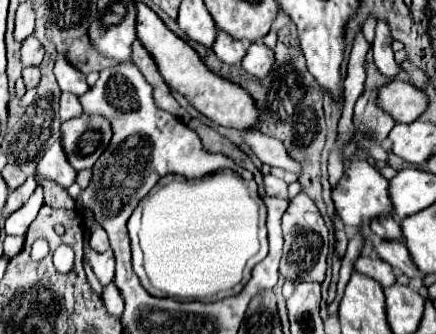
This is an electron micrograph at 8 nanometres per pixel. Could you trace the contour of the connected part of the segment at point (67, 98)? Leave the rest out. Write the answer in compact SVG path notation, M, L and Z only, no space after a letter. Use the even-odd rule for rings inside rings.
M61 92L61 100L59 100L59 116L61 116L61 122L73 118L73 116L79 116L83 112L83 106L79 102L79 96L75 94L69 94L69 92Z

